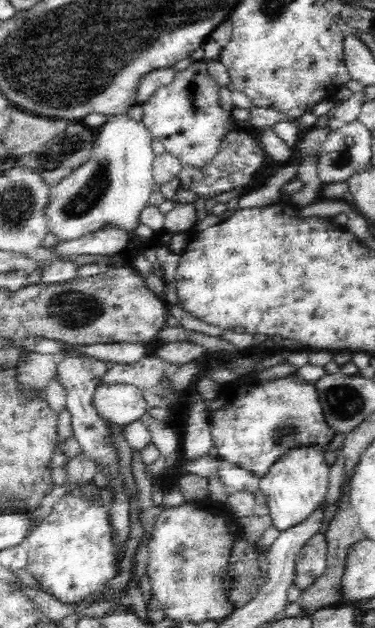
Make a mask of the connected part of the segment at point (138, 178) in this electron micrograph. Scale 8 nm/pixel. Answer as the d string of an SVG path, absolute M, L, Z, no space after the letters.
M127 113L107 116L107 121L95 130L92 157L49 189L45 205L48 232L55 234L59 242L73 242L87 233L111 226L124 229L129 239L135 239L135 229L141 225L141 213L150 206L149 196L154 193L152 172L156 156L153 154L153 140L142 120L135 120Z

